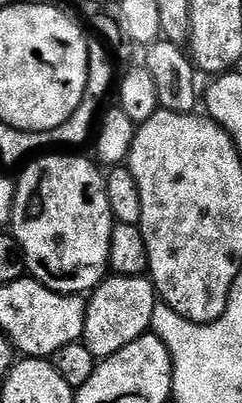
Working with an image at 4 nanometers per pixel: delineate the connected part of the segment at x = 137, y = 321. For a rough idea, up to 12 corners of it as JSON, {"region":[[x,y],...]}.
{"region":[[108,276],[86,298],[81,338],[97,359],[151,329],[146,276]]}

